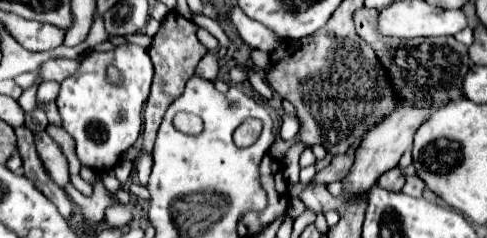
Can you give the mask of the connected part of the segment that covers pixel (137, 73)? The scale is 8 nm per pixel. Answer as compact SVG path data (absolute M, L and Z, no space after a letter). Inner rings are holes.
M129 43L129 45L119 45L119 47L115 47L115 51L107 51L107 53L91 51L81 61L81 69L77 71L77 75L71 75L69 79L65 79L61 83L61 91L57 95L57 107L59 107L59 115L61 115L61 127L77 141L77 159L81 161L83 167L113 169L115 163L119 161L119 157L137 141L141 125L143 125L141 111L143 111L143 103L149 97L151 81L153 81L153 63L149 59L147 49ZM109 65L119 67L119 71L123 73L123 83L119 87L111 85L107 81L107 77L105 77L105 71L107 71ZM119 115L123 115L125 119L119 121Z

